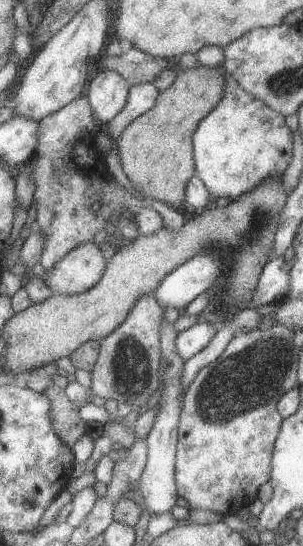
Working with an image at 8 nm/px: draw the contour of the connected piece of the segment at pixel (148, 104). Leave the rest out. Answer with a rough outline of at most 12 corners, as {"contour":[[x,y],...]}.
{"contour":[[152,83],[129,88],[126,106],[104,125],[114,142],[156,104]]}

